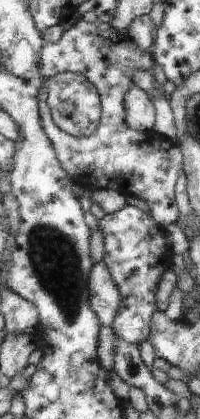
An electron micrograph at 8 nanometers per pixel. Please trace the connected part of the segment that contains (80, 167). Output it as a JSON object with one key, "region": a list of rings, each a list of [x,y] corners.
{"region":[[[79,19],[75,25],[73,25],[69,30],[63,34],[63,37],[59,42],[57,43],[49,43],[46,42],[45,46],[43,46],[43,51],[41,54],[42,58],[42,74],[43,78],[45,78],[45,82],[47,80],[54,78],[54,76],[58,76],[62,73],[80,73],[83,74],[86,78],[89,78],[89,81],[97,88],[97,91],[99,92],[101,102],[102,102],[102,118],[101,122],[99,122],[99,128],[97,128],[97,132],[93,134],[93,136],[72,136],[71,134],[67,134],[67,132],[63,132],[57,124],[54,124],[52,114],[50,111],[50,107],[48,104],[48,85],[43,84],[42,90],[39,90],[39,112],[42,115],[43,120],[43,130],[47,130],[47,138],[51,140],[51,144],[53,144],[53,147],[55,148],[56,154],[58,155],[59,162],[63,164],[63,168],[71,174],[71,178],[74,179],[74,183],[77,185],[80,185],[84,189],[88,190],[115,190],[119,193],[122,193],[123,195],[127,196],[129,194],[134,194],[136,192],[139,192],[138,195],[143,198],[143,200],[147,200],[149,202],[149,206],[151,206],[151,209],[153,212],[151,212],[152,218],[154,219],[154,222],[157,223],[162,228],[166,227],[168,224],[175,224],[177,220],[179,220],[179,210],[177,210],[177,202],[175,202],[175,186],[177,186],[177,180],[179,180],[179,174],[184,173],[184,159],[183,154],[181,152],[181,148],[179,148],[179,145],[173,141],[173,140],[147,140],[145,139],[144,134],[141,134],[137,130],[133,130],[133,128],[130,128],[127,126],[126,122],[126,96],[127,92],[131,90],[131,86],[135,86],[134,82],[134,76],[135,76],[135,70],[139,70],[139,68],[145,68],[145,70],[150,70],[153,65],[155,65],[156,61],[154,60],[154,57],[152,56],[152,52],[147,52],[147,50],[143,50],[141,46],[133,38],[131,38],[131,34],[129,34],[129,30],[117,30],[115,26],[111,26],[110,23],[103,24],[103,22],[99,22],[99,20],[96,20],[95,22],[86,22],[85,20]]]}

